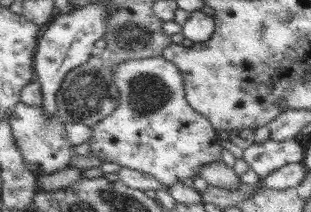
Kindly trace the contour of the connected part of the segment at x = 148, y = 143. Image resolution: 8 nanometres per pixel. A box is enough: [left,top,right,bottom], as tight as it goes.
[91,55,225,187]

